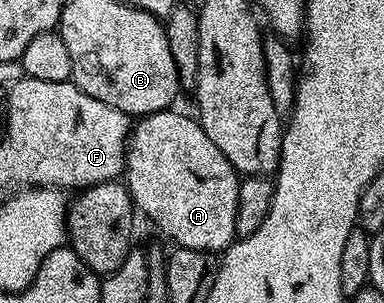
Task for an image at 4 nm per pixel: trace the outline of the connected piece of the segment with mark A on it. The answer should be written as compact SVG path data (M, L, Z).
M175 108L158 110L155 114L144 114L134 123L131 137L127 140L127 165L125 185L131 194L138 213L143 214L163 234L175 241L176 247L184 250L222 252L236 241L237 192L240 175L229 164L229 160L205 136L203 127L194 117L178 114Z

